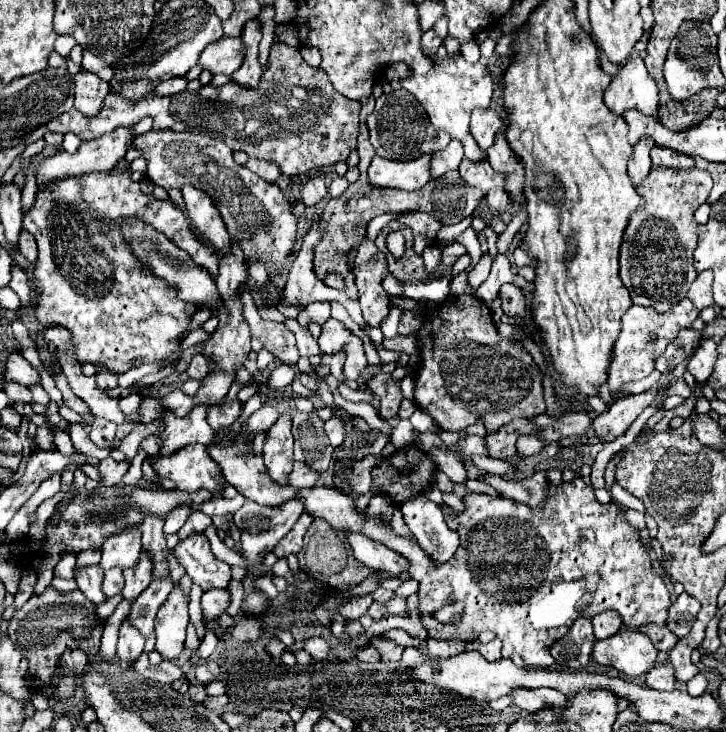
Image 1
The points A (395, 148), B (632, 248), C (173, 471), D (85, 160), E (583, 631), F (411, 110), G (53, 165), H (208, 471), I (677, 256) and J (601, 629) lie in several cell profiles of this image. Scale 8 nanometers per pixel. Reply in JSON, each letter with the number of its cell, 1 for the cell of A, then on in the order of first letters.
{"A":1,"B":2,"C":3,"D":4,"E":5,"F":1,"G":4,"H":3,"I":2,"J":6}

